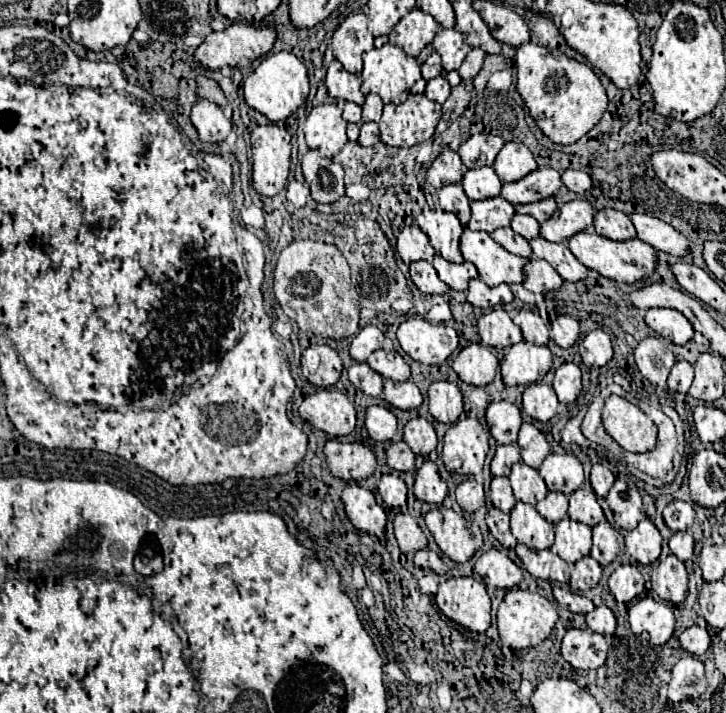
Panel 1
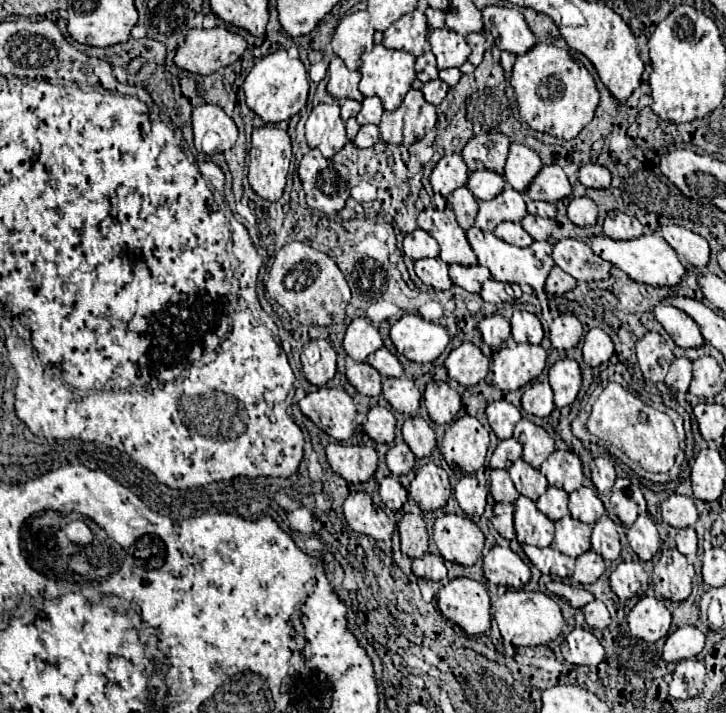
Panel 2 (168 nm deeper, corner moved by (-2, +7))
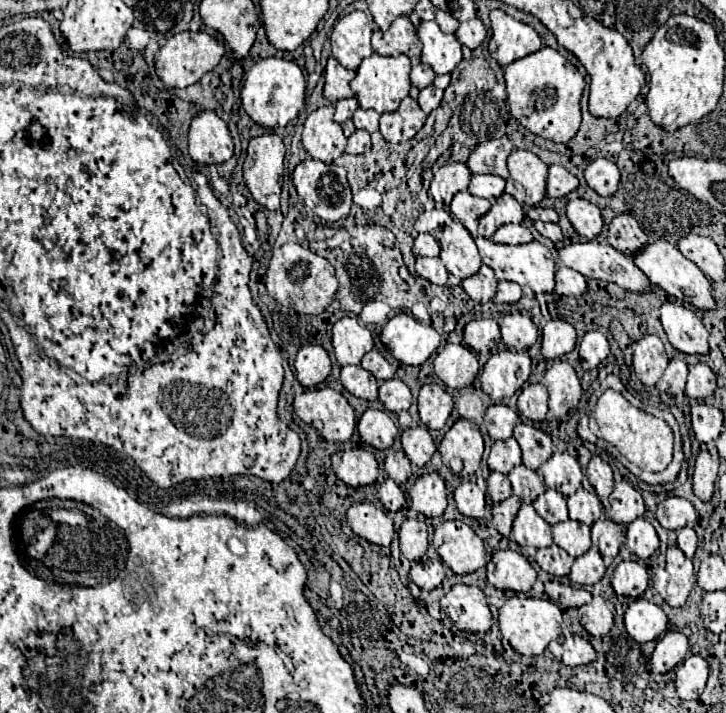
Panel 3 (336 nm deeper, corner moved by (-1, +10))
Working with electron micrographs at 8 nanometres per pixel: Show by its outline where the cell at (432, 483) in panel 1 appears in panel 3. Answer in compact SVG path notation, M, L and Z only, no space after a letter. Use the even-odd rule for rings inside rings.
M425 472L411 486L409 498L411 498L413 510L417 510L429 518L441 516L447 508L445 480L437 472Z

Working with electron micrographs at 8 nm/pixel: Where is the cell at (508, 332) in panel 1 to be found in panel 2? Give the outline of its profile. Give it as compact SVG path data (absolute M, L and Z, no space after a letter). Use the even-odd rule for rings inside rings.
M500 315L482 319L478 323L478 329L482 333L482 341L492 349L500 349L504 345L504 341L510 337L510 323L508 323L508 319L504 319Z

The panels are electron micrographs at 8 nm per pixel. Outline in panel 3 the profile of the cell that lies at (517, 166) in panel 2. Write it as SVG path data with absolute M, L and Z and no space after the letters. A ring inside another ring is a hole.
M513 150L507 164L509 178L505 192L509 192L521 204L527 206L539 204L545 198L547 164L529 150Z

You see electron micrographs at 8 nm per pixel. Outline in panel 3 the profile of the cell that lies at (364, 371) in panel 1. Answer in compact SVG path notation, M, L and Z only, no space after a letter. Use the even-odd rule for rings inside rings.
M343 366L341 384L357 398L363 398L367 402L377 400L377 378L361 366Z

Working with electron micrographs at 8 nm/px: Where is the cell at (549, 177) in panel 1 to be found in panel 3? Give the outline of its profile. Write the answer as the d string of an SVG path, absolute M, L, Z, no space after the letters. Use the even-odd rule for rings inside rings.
M551 164L549 166L549 176L547 176L547 196L549 198L563 198L569 192L573 192L579 186L579 180L569 174L563 166Z

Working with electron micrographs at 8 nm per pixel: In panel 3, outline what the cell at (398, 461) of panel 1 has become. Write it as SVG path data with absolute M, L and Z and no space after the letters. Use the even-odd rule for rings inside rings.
M403 450L389 452L385 458L385 472L399 484L407 482L411 476L411 462Z

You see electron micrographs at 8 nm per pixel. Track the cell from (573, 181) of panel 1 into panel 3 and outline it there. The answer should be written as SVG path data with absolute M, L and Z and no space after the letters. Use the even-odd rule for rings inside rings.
M597 158L585 168L585 180L589 188L593 188L599 196L611 196L619 184L619 168L607 158L605 162L599 162Z

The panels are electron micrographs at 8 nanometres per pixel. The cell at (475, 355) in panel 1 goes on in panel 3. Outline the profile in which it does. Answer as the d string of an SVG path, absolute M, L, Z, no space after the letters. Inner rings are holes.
M447 344L435 356L435 374L449 388L469 386L479 372L479 362L475 354L463 344Z

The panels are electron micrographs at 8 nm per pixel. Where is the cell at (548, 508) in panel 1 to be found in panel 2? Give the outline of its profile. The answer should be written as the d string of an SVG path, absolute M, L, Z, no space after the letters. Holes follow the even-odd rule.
M548 487L546 493L536 501L536 507L552 521L568 515L568 493L558 487Z

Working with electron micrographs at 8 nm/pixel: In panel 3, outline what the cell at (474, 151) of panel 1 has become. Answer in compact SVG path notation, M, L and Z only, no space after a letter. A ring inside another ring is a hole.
M507 136L481 142L473 148L467 166L473 174L497 174L501 178L507 178L507 156L511 150L513 144Z

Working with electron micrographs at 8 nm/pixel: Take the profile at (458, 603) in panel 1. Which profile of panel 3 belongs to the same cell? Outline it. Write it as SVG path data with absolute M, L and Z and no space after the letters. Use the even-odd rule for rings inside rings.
M455 584L441 598L441 610L459 630L485 634L491 628L491 612L483 590L477 586Z

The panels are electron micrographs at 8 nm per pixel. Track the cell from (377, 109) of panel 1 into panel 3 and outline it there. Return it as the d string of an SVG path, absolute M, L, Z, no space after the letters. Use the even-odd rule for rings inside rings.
M357 110L353 114L353 122L357 128L363 128L363 130L369 130L369 132L375 132L379 128L379 114L375 110Z

